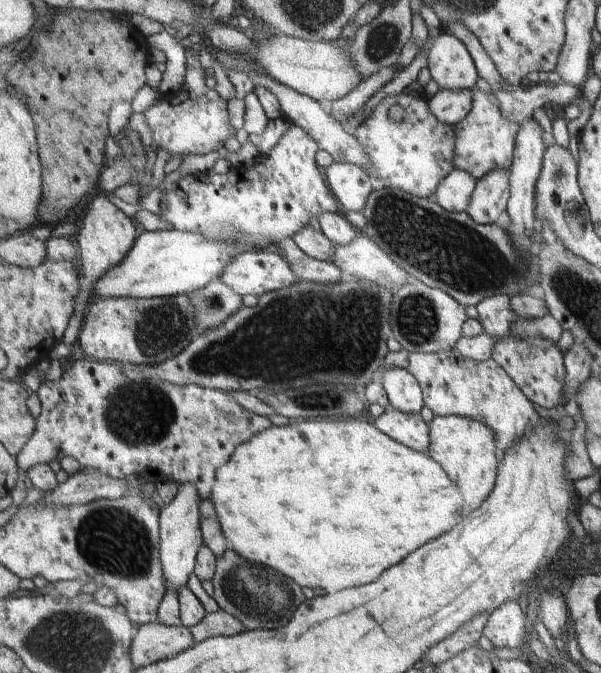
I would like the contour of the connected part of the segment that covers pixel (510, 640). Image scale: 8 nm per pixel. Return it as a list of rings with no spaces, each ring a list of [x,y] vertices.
[[[507,602],[499,610],[495,610],[493,614],[489,615],[482,634],[490,640],[495,649],[505,647],[522,648],[523,643],[528,638],[527,633],[525,633],[525,628],[527,628],[527,614],[523,612],[523,609],[519,602]]]

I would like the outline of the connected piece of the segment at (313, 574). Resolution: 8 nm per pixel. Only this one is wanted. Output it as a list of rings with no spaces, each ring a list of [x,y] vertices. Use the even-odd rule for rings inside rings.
[[[364,416],[339,418],[339,420],[317,417],[303,420],[303,422],[297,420],[289,426],[273,425],[267,430],[263,430],[261,434],[253,436],[247,445],[239,446],[228,463],[218,469],[214,488],[209,498],[212,499],[222,532],[228,543],[232,545],[229,548],[251,563],[273,568],[281,575],[289,576],[303,588],[315,588],[315,590],[323,588],[329,594],[335,594],[347,586],[375,582],[387,568],[401,564],[413,550],[421,548],[423,544],[427,544],[431,540],[437,540],[439,536],[449,532],[460,519],[471,513],[464,504],[457,484],[451,480],[451,476],[447,474],[443,464],[439,464],[429,454],[429,451],[419,452],[419,450],[413,450],[413,448],[397,442],[381,432],[375,423],[369,424]]]

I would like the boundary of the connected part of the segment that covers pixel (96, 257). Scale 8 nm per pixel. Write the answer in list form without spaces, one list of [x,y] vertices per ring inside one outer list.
[[[100,193],[90,202],[77,237],[80,246],[80,271],[85,276],[85,284],[83,284],[85,296],[89,296],[91,299],[92,290],[101,276],[105,276],[105,272],[109,272],[109,268],[119,266],[127,255],[131,254],[139,235],[135,221],[133,222],[133,219],[129,218],[123,210],[119,210],[104,193]]]

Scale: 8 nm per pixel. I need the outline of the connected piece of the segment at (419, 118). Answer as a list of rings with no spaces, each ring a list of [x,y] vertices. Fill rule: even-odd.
[[[407,90],[380,100],[373,116],[358,126],[353,136],[365,146],[373,166],[364,168],[377,184],[389,189],[402,189],[416,197],[433,198],[439,184],[454,171],[457,156],[457,125],[443,124],[431,112],[430,99],[413,96]],[[395,104],[405,107],[403,122],[393,122],[389,112]]]

